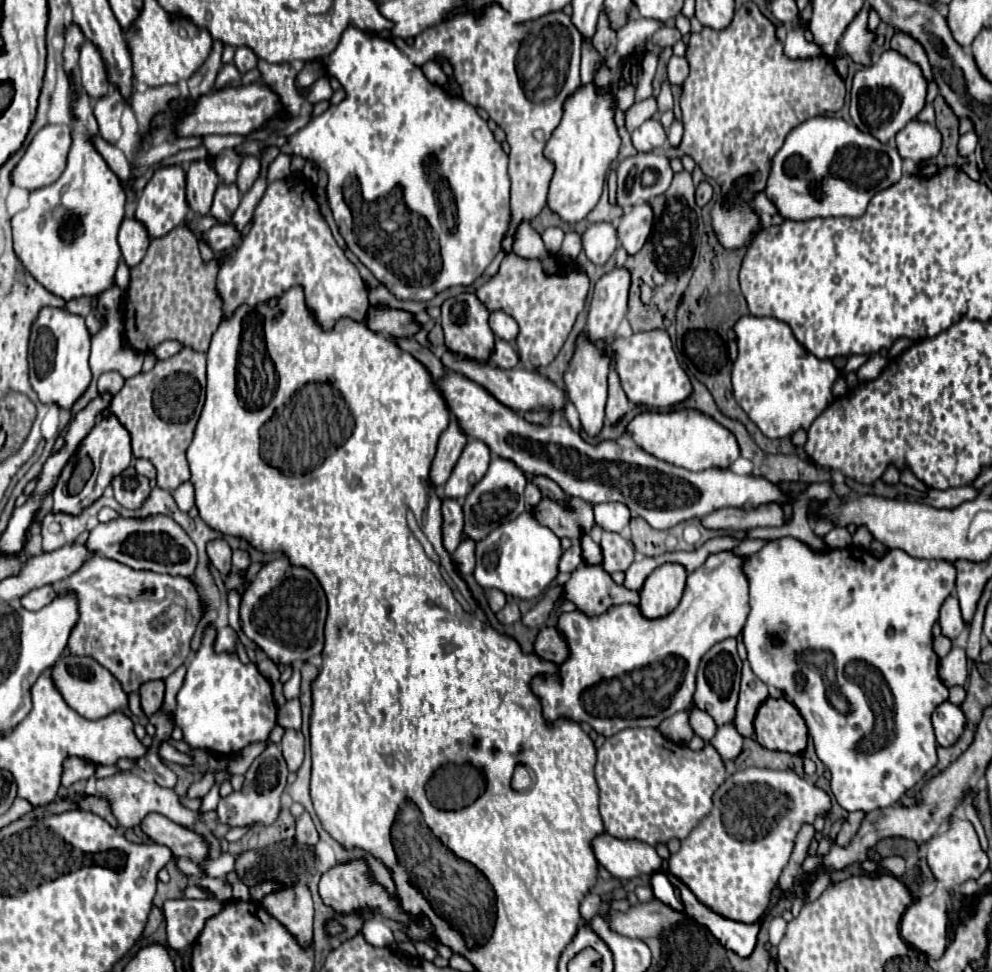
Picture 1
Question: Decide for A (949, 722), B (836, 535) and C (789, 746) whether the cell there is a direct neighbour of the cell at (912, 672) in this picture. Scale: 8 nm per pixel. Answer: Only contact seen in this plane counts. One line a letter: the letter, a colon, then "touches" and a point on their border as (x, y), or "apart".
A: touches (932, 724)
B: touches (841, 548)
C: touches (799, 713)

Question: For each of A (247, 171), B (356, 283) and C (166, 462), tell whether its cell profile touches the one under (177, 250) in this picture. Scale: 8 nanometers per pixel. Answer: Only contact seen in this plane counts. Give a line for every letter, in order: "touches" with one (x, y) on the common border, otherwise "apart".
A: apart
B: touches (217, 293)
C: touches (195, 350)

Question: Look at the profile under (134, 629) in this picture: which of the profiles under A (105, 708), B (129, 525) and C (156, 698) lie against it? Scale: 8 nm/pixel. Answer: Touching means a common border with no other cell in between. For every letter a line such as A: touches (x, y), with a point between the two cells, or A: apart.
A: touches (101, 666)
B: touches (139, 569)
C: touches (149, 680)

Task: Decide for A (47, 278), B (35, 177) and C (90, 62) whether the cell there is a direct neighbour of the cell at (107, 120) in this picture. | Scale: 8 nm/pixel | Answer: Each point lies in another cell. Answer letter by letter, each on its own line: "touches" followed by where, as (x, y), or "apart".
A: touches (95, 118)
B: apart
C: touches (103, 96)

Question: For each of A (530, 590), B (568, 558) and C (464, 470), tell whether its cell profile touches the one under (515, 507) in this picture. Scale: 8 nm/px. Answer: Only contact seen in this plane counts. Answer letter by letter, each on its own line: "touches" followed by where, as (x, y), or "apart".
A: touches (498, 526)
B: apart
C: touches (480, 480)

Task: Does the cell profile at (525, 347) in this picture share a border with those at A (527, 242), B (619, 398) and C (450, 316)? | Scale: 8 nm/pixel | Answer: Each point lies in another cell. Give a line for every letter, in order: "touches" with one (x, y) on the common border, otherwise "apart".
A: touches (537, 260)
B: apart
C: touches (481, 301)

